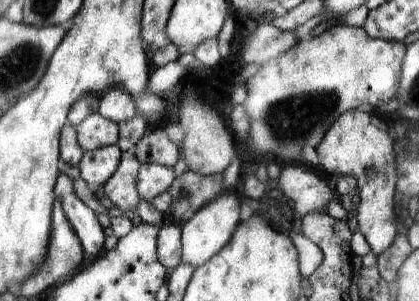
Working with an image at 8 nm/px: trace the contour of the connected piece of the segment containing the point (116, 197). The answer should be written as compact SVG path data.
M125 151L113 176L104 184L107 198L122 212L136 210L141 199L136 187L138 170L141 163L135 152Z

